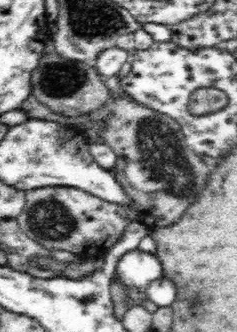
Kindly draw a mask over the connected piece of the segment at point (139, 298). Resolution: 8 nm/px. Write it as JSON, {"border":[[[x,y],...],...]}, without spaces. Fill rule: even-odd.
{"border":[[[135,248],[135,250],[126,252],[121,256],[116,267],[116,274],[119,282],[127,288],[125,304],[128,307],[139,306],[143,304],[143,300],[148,299],[145,292],[149,288],[149,284],[152,284],[157,278],[163,277],[163,266],[156,253],[143,252]]]}

